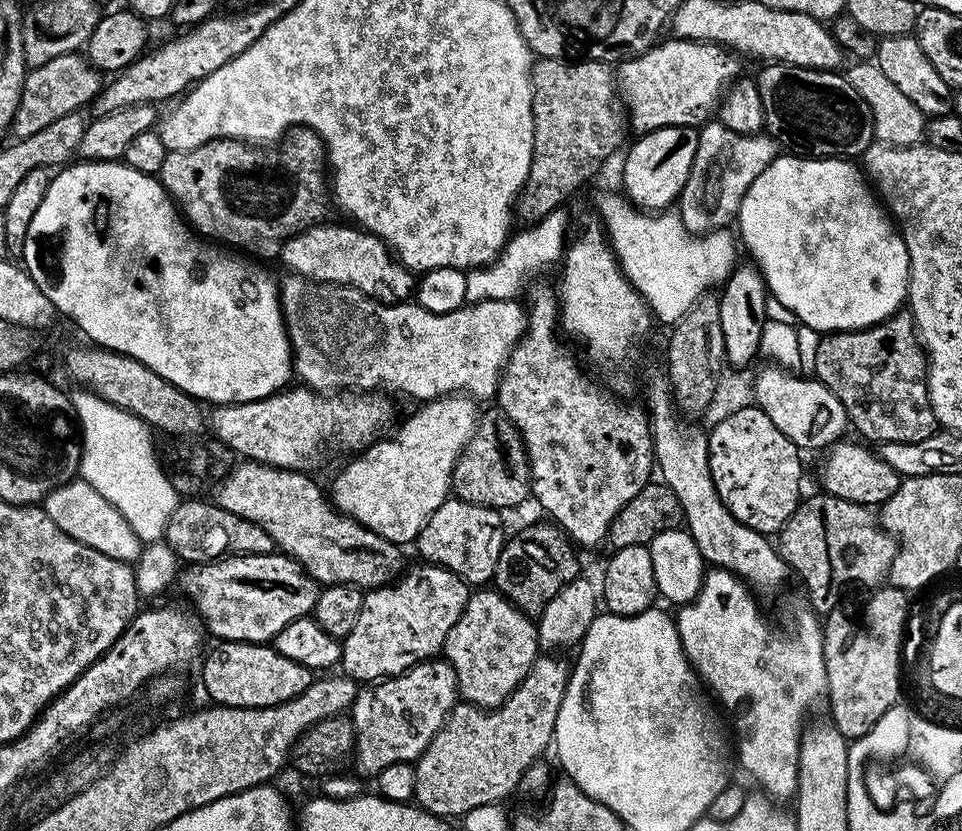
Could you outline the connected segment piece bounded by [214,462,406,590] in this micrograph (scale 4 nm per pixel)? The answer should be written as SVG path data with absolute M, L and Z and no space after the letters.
M240 462L215 485L214 502L222 510L230 510L230 514L238 514L238 518L246 518L262 526L262 530L270 534L273 545L283 555L299 562L310 574L310 578L314 578L321 586L346 584L367 590L381 588L397 579L406 568L404 556L400 553L403 552L401 545L374 534L366 526L333 507L325 489L323 492L306 473L304 470L276 468L273 464Z

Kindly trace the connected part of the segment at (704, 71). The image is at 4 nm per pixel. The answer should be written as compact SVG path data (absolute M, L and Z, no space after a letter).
M675 38L666 40L650 51L642 53L641 56L623 61L618 68L618 91L626 109L626 120L631 127L633 124L640 134L653 132L659 128L690 128L709 123L719 109L724 93L737 83L741 75L739 74L741 57L730 48L697 40Z

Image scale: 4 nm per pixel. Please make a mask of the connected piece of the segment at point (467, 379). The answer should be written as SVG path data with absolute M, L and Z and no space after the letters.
M288 274L285 277L284 281L282 279L279 281L278 287L280 290L280 308L284 312L284 325L288 331L288 341L292 343L294 376L303 387L310 388L314 392L336 394L341 390L347 390L349 393L359 394L375 393L379 388L384 390L388 390L386 388L397 388L398 391L413 396L416 402L439 400L442 396L453 394L467 394L477 402L491 401L495 397L496 387L500 384L500 374L504 370L504 363L508 361L508 356L514 350L517 342L524 337L524 329L528 327L528 314L525 305L519 299L483 300L453 312L434 314L415 302L384 303L342 284L317 284L315 280L308 280L305 276L295 274Z

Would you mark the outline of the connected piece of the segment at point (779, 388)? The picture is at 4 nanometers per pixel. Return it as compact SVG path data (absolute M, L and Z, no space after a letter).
M777 366L768 367L754 376L755 407L761 408L766 418L770 418L770 422L774 422L774 426L778 426L778 430L782 430L797 448L827 450L843 437L840 435L844 431L849 431L850 421L842 402L834 398L822 381L815 378L803 380L803 375L792 375Z

